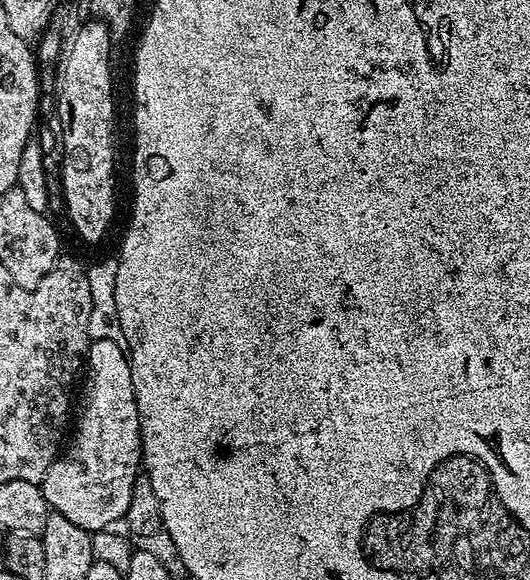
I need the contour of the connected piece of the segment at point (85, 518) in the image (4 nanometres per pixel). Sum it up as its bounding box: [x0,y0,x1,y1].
[41,340,143,534]

